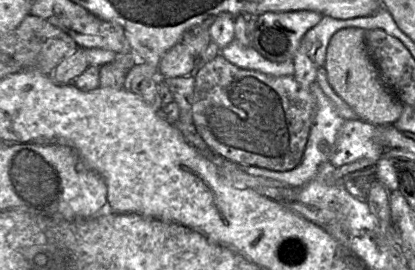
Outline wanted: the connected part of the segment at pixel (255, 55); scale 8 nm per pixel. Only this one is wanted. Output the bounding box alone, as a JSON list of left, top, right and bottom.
[220,40,294,76]

